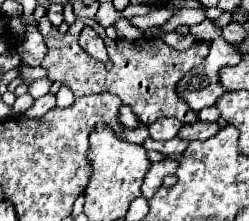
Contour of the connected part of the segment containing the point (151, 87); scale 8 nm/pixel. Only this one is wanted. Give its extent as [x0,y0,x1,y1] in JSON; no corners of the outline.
[37,16,209,124]

